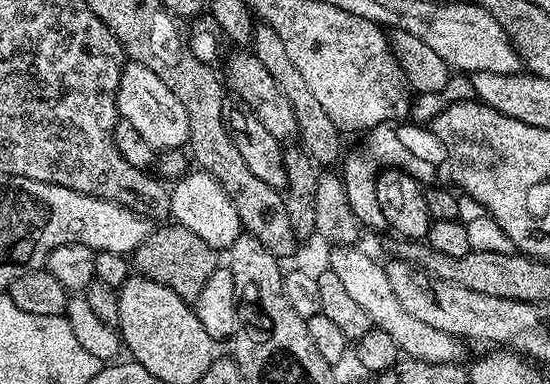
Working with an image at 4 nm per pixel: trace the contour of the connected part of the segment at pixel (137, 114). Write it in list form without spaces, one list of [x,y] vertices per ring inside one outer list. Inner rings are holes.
[[[129,61],[125,65],[116,89],[116,113],[129,121],[156,152],[176,152],[187,143],[190,120],[186,108],[182,108],[182,100],[178,100],[178,96],[174,96],[174,92],[170,92],[170,88],[142,64]]]

